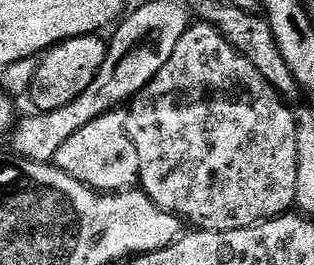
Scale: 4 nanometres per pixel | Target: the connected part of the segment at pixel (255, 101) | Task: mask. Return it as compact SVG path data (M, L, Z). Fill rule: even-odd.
M197 21L189 25L188 31L178 40L178 48L174 48L174 56L166 60L166 68L146 84L142 93L137 94L130 103L128 115L128 131L130 140L134 140L134 148L138 148L138 160L140 161L140 186L145 194L158 204L166 212L170 212L175 218L188 222L189 227L197 231L212 230L215 234L222 232L234 232L242 228L250 228L259 222L268 222L271 218L278 218L281 214L287 214L296 205L296 193L298 192L298 132L296 131L297 115L292 114L293 107L285 102L275 88L246 60L246 56L239 54L224 37L207 22Z

